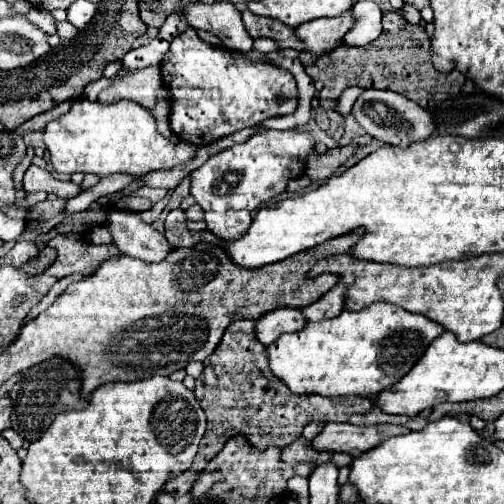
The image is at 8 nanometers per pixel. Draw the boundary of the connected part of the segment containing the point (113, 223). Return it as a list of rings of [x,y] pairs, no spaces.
[[[111,211],[109,229],[113,233],[115,245],[123,255],[145,263],[161,263],[173,249],[163,233],[155,231],[151,225],[139,219],[139,213]]]

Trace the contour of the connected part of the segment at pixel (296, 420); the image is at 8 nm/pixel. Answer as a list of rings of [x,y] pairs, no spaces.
[[[235,321],[227,327],[225,335],[221,337],[217,349],[203,361],[203,373],[195,381],[195,397],[203,405],[205,417],[207,417],[207,431],[201,439],[199,453],[191,465],[189,471],[185,471],[181,477],[169,481],[165,485],[165,491],[171,495],[185,495],[197,475],[205,471],[207,463],[223,449],[223,445],[235,437],[243,435],[251,447],[257,447],[259,451],[267,447],[285,447],[301,437],[303,427],[309,423],[329,423],[329,421],[341,421],[345,423],[355,413],[367,413],[373,409],[373,401],[359,399],[359,397],[347,397],[347,399],[327,399],[321,395],[301,395],[295,397],[273,379],[269,367],[267,367],[267,351],[265,345],[261,345],[255,339],[253,331],[255,321]]]

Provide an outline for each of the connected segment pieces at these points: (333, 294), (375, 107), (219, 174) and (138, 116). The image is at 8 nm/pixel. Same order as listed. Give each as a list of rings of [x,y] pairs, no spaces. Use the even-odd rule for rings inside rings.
[[[337,283],[333,289],[329,289],[319,301],[303,307],[303,317],[305,321],[323,321],[337,317],[343,311],[343,299],[345,299],[345,289],[343,283]]]
[[[379,89],[363,91],[357,97],[351,113],[371,137],[375,137],[383,143],[389,143],[389,145],[407,147],[415,141],[425,141],[425,139],[437,135],[437,127],[435,127],[435,121],[429,111],[419,107],[415,101],[403,99],[401,95],[395,95],[391,91],[379,91]]]
[[[295,129],[261,131],[247,143],[211,155],[189,175],[191,195],[205,211],[207,229],[221,239],[241,237],[249,229],[249,211],[255,211],[267,199],[285,193],[287,181],[297,179],[305,171],[305,161],[313,147],[315,139]]]
[[[79,99],[73,103],[69,113],[49,121],[43,131],[43,141],[49,151],[51,165],[57,173],[93,173],[97,177],[127,173],[143,175],[157,169],[171,169],[175,165],[185,165],[195,157],[195,147],[187,143],[173,145],[159,131],[149,109],[139,107],[139,103],[119,101],[113,105],[91,103]]]

